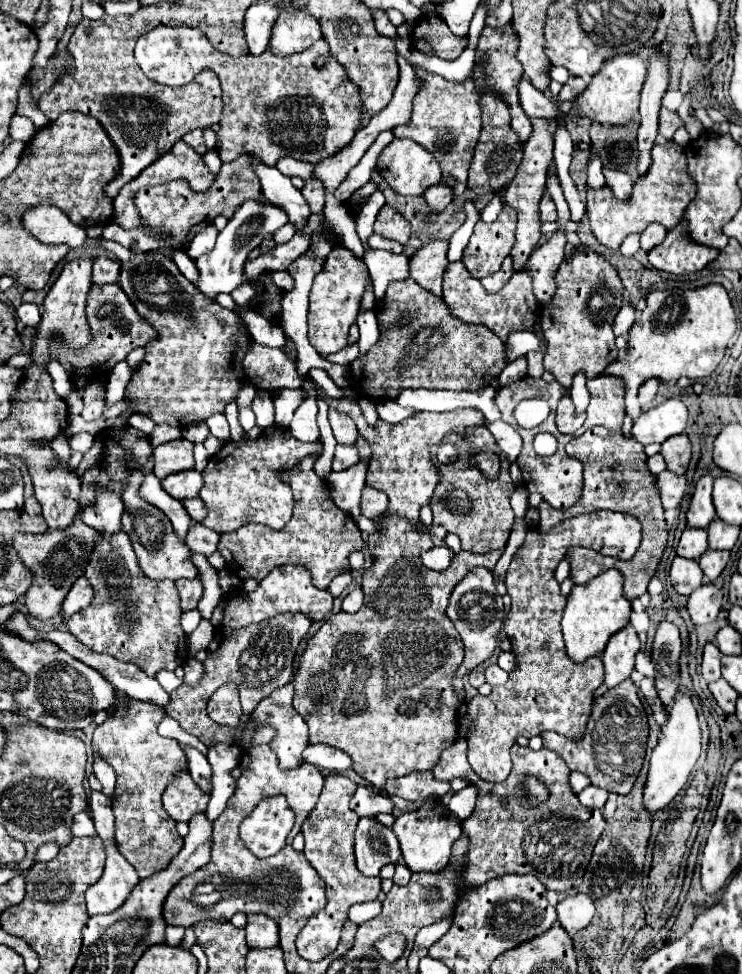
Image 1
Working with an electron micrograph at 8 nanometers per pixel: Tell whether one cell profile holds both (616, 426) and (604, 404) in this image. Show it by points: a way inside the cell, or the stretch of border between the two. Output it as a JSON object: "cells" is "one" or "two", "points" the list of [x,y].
{"cells":"one","points":[[608,415]]}

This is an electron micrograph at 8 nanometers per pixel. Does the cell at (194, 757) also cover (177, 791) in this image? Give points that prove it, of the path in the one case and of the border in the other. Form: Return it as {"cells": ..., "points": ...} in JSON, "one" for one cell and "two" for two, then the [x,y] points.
{"cells":"two","points":[[187,770],[192,780],[200,787],[200,790],[210,795]]}

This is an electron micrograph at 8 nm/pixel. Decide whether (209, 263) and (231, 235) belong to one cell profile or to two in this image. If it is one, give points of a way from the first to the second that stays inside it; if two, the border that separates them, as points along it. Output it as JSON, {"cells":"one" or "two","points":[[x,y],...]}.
{"cells":"one","points":[[224,250]]}

